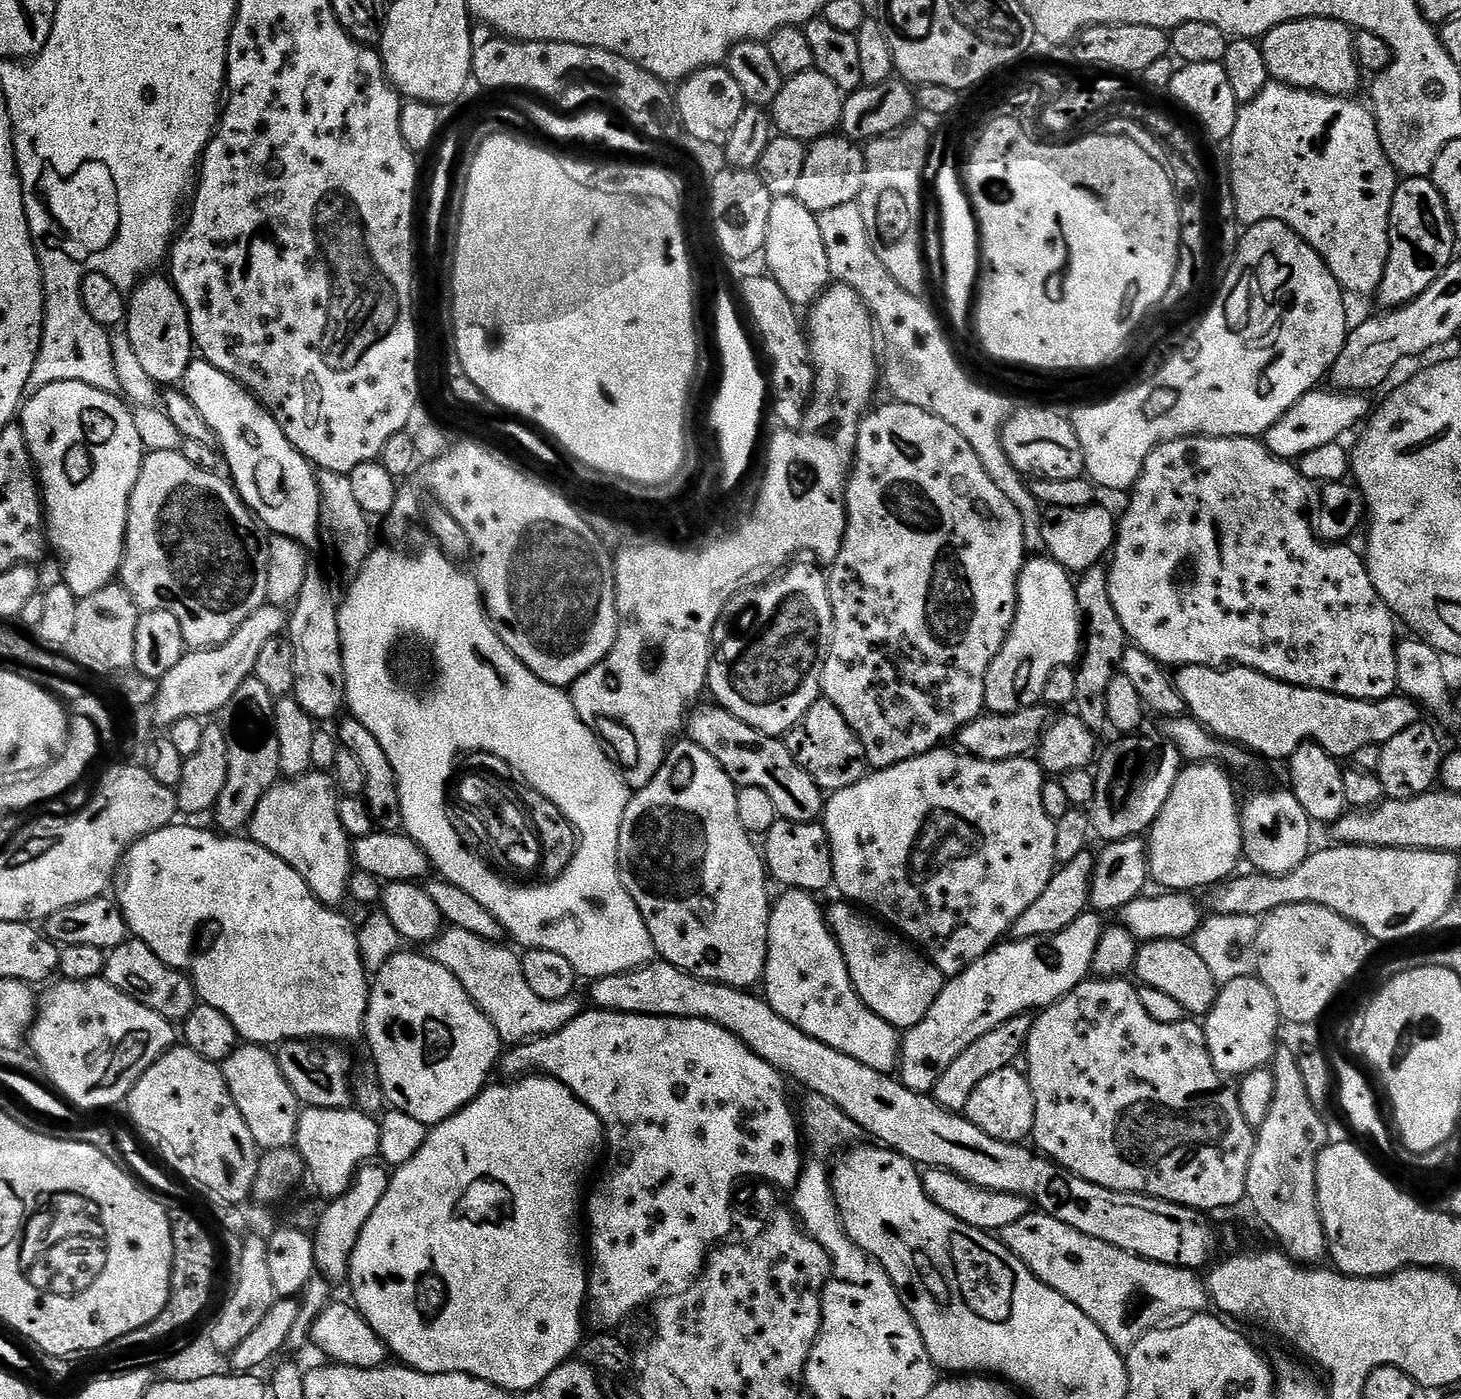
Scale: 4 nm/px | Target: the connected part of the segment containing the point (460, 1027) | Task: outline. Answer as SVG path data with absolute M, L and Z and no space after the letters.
M407 950L397 952L395 956L389 958L386 966L382 966L380 972L375 973L368 990L368 1013L364 1019L364 1036L366 1041L368 1040L369 1050L372 1051L372 1060L376 1063L377 1077L375 1076L375 1079L379 1083L380 1091L383 1092L385 1101L395 1111L416 1116L418 1122L435 1126L442 1123L446 1118L453 1116L454 1113L462 1111L471 1100L476 1099L484 1091L489 1083L488 1075L494 1072L502 1055L502 1041L494 1022L490 1022L490 1018L486 1018L486 1014L470 998L470 994L466 994L462 982L458 982L458 978L454 978L454 974L450 974L450 970L446 970L446 966L442 966L432 959L431 955L424 954L424 956L419 956L416 953L419 951L408 951L412 952L407 952Z

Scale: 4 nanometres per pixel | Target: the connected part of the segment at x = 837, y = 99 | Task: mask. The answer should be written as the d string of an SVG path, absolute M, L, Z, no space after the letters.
M813 70L811 72L803 72L797 76L789 76L787 79L785 79L784 85L780 87L778 98L770 105L770 119L774 125L775 131L781 136L789 136L795 140L803 140L805 142L821 140L823 136L833 135L833 133L840 128L840 119L842 118L842 110L844 109L844 97L845 93L840 92L838 90L838 86L834 86L834 82L830 82L830 78L826 78L826 74L822 74L821 72Z

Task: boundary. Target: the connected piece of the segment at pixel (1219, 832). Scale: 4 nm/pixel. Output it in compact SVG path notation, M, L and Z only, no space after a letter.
M1192 762L1181 767L1166 806L1162 806L1146 836L1148 871L1151 879L1161 884L1161 889L1177 892L1211 889L1227 881L1242 864L1242 804L1239 799L1236 801L1236 788L1227 775L1231 776L1215 762Z

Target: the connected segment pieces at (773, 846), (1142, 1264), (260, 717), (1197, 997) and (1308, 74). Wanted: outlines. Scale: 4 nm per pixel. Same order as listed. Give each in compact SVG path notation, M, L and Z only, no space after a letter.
M777 818L774 826L762 838L764 867L769 877L781 884L781 889L821 894L833 887L832 851L823 823L790 822Z
M1029 1210L1018 1222L1010 1222L1010 1226L999 1229L999 1239L1040 1279L1046 1286L1058 1290L1078 1310L1086 1314L1110 1338L1110 1342L1120 1353L1127 1353L1140 1339L1155 1328L1179 1321L1189 1316L1199 1316L1209 1307L1208 1290L1203 1279L1200 1280L1190 1268L1175 1268L1159 1264L1136 1256L1132 1252L1122 1250L1118 1246L1110 1246L1110 1242L1102 1242L1098 1238L1090 1238L1090 1234L1082 1234L1074 1230L1074 1226L1066 1226L1066 1222L1058 1222L1058 1218L1047 1216L1039 1210Z
M254 674L246 682L242 682L242 686L238 686L234 698L230 698L230 702L224 707L222 727L226 734L226 758L230 761L230 766L226 774L226 786L222 786L222 794L218 794L218 802L214 809L217 824L215 827L221 833L236 834L241 831L239 828L247 829L251 825L258 802L262 802L265 794L281 779L278 734L274 730L275 709L276 700L270 694L270 690L266 690L266 686L262 686L262 682L258 682Z
M1150 940L1141 943L1136 953L1134 976L1143 987L1157 988L1168 997L1175 998L1192 1018L1207 1016L1216 1001L1218 985L1214 974L1210 974L1206 962L1202 962L1198 950L1188 940Z
M1321 16L1295 20L1271 28L1260 44L1266 58L1266 70L1275 83L1321 92L1327 96L1356 94L1362 73L1356 61L1356 42L1353 29L1341 20L1327 20Z

